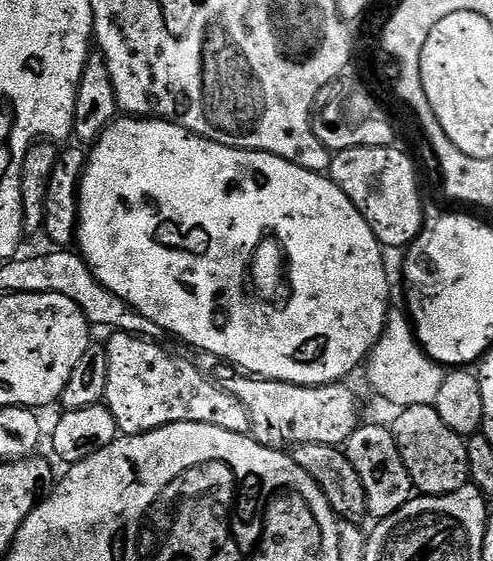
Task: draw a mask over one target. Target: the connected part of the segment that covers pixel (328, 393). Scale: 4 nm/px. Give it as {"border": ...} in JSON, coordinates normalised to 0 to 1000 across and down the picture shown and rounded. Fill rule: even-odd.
{"border":[[[462,656],[456,667],[440,670],[438,683],[462,702],[483,711],[499,727],[505,772],[519,788],[535,797],[574,800],[578,793],[609,791],[661,791],[663,795],[692,797],[704,790],[706,781],[722,768],[734,749],[726,713],[716,695],[698,681],[669,686],[604,688],[580,684],[572,679],[548,679],[542,674],[521,674],[517,668],[477,663],[473,658]]]}

